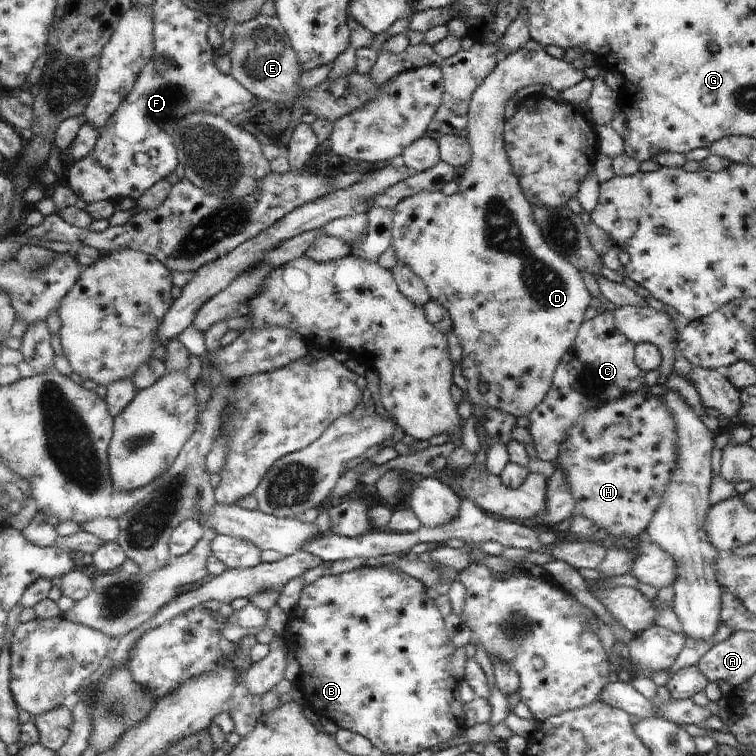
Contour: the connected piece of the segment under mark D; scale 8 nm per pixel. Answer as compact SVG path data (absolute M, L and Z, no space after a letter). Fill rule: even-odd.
M529 41L519 52L498 61L498 66L475 91L468 113L468 139L472 148L471 162L461 170L457 180L459 189L453 195L441 191L422 192L409 197L394 208L392 245L398 254L398 262L408 264L424 281L432 300L441 303L451 315L454 332L463 348L461 367L468 380L468 398L476 403L478 422L475 432L481 449L474 464L486 467L486 452L482 440L489 434L484 428L491 409L501 409L512 414L528 417L534 408L548 396L554 384L554 374L578 337L587 308L595 303L583 276L568 259L563 258L546 241L541 227L534 217L534 207L523 192L518 175L514 173L504 141L506 126L505 106L525 87L543 85L565 92L585 79L585 74L575 70L571 63L554 59L545 52L542 44ZM485 336L493 336L496 343L485 342Z

